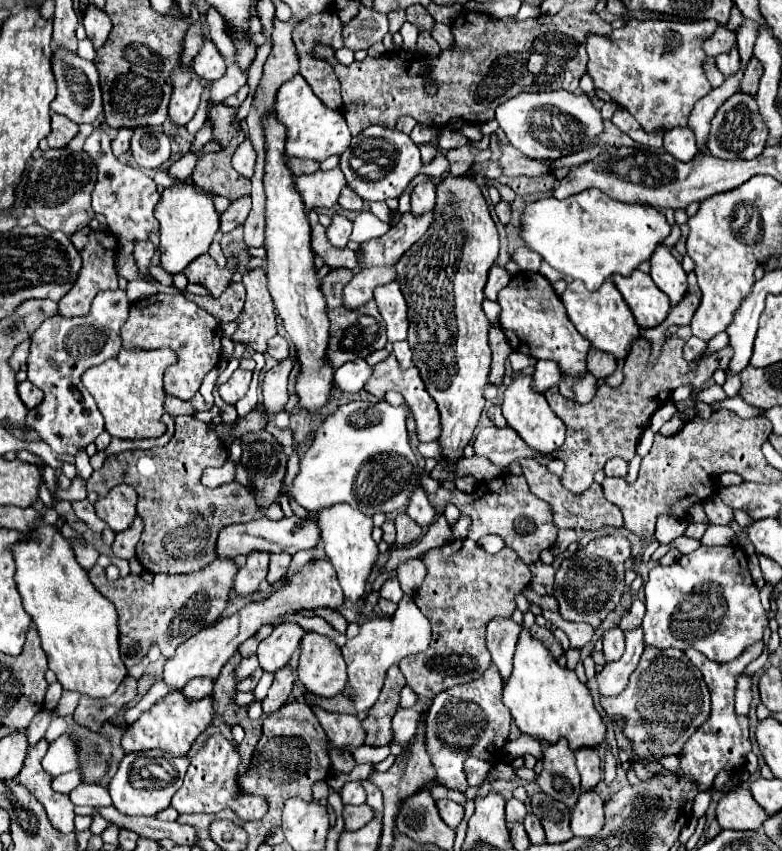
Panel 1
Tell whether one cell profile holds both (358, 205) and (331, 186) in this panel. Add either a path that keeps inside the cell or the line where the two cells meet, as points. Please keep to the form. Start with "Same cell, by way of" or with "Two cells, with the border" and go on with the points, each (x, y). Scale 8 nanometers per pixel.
Two cells, with the border (337, 207), (337, 199), (339, 198), (341, 191), (346, 186)

